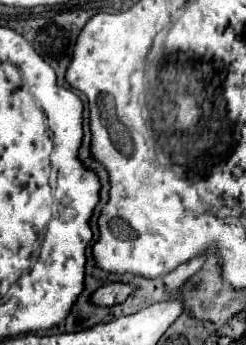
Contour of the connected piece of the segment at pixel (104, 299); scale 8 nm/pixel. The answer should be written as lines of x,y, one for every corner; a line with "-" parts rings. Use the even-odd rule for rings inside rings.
109,282
105,286
99,286
99,290
95,290
91,294
91,304
95,306
113,306
117,302
123,302
129,294
131,294
131,286
129,284
121,284
121,282

